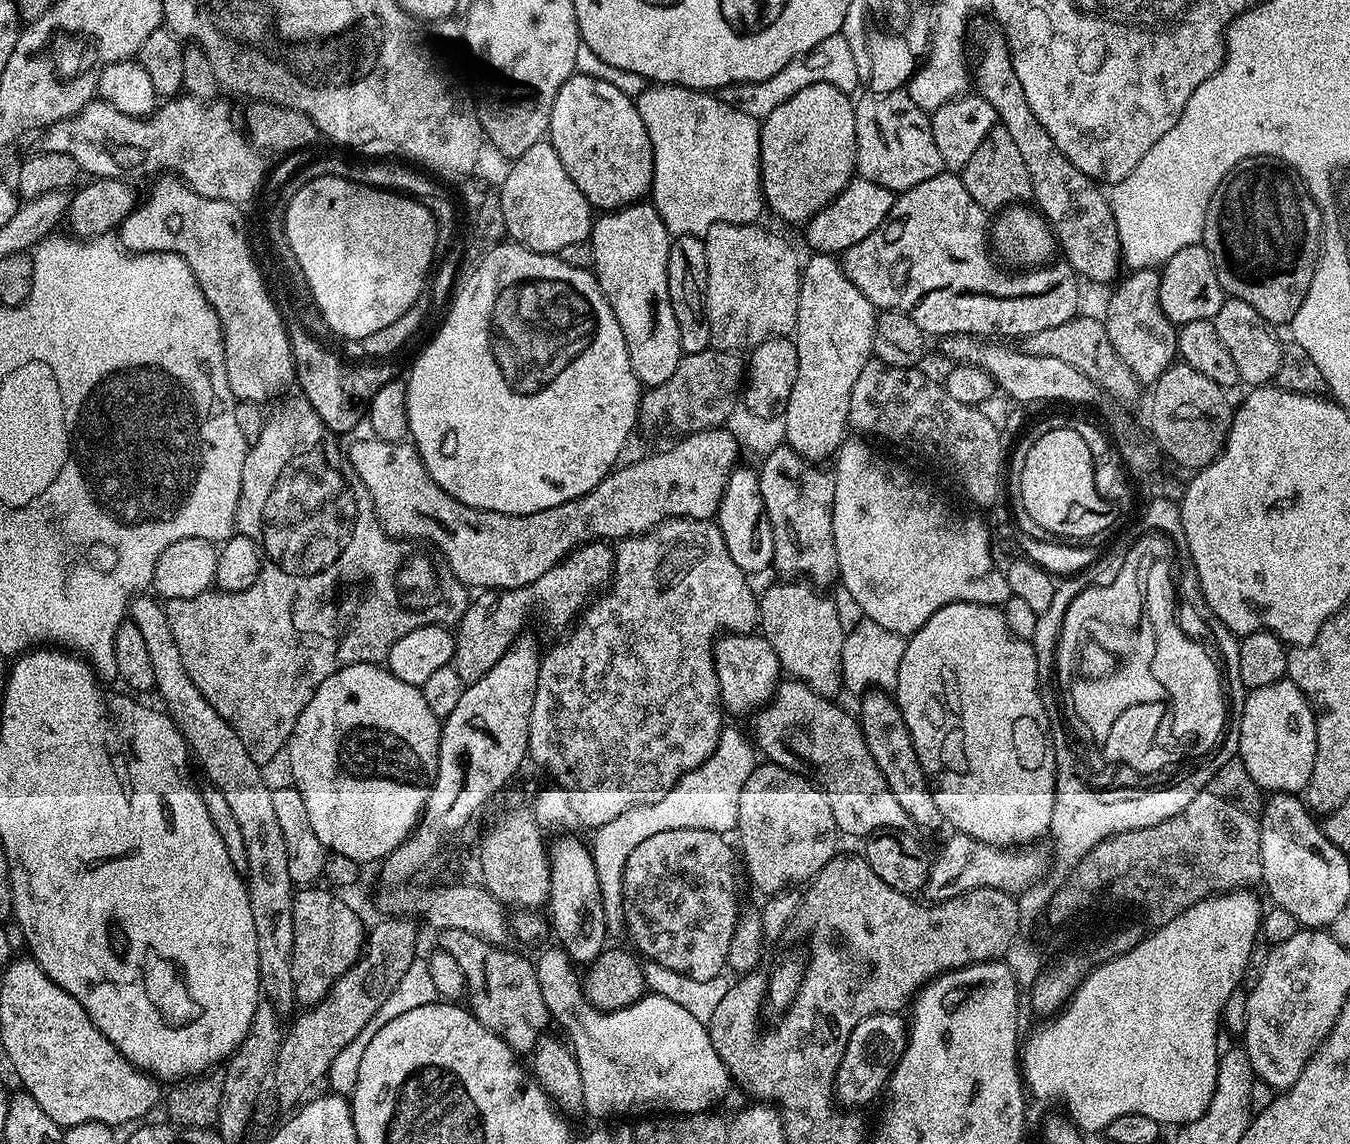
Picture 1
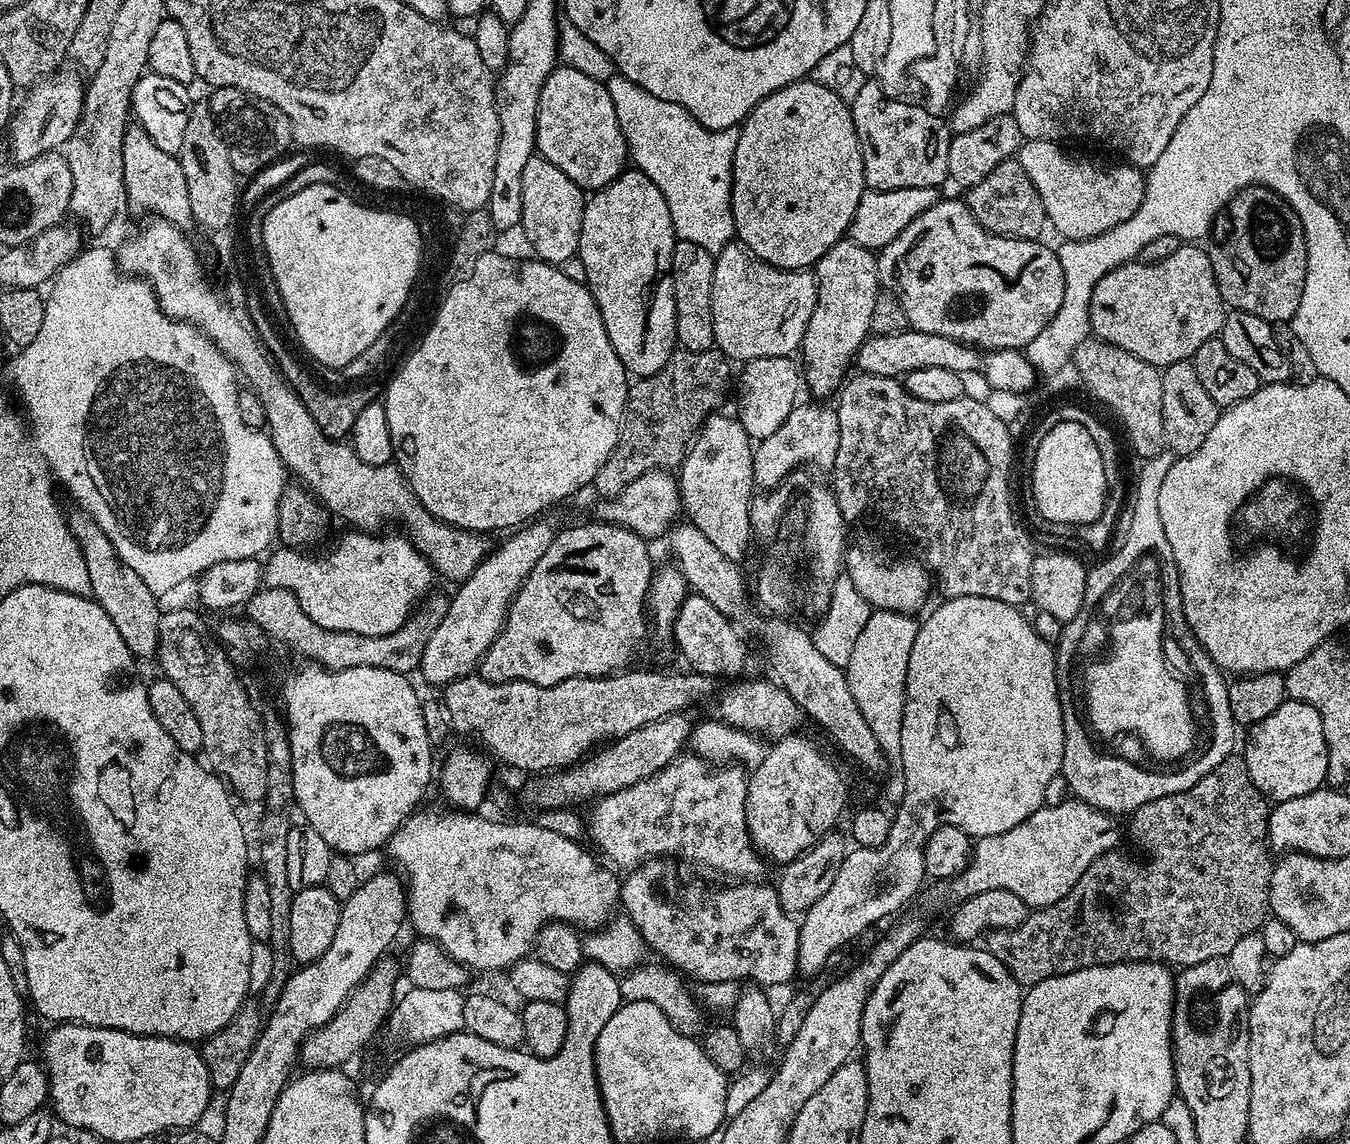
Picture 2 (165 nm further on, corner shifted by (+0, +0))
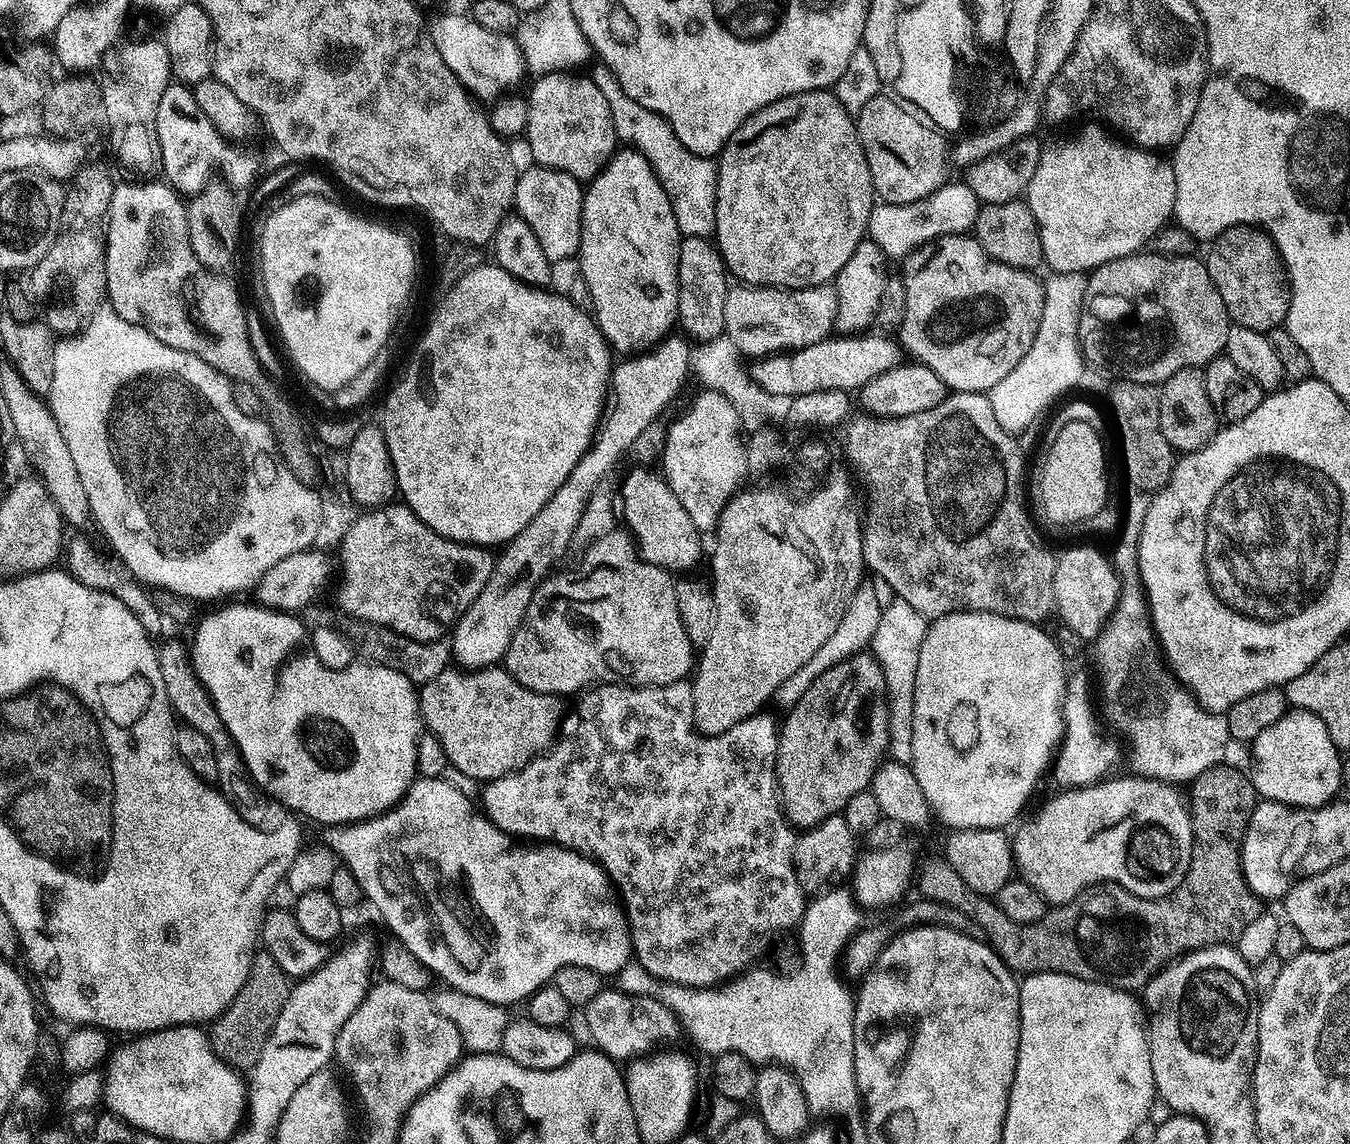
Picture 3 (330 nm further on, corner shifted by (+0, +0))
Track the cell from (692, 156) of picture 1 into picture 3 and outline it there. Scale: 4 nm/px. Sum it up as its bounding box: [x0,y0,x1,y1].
[590,62,717,237]

